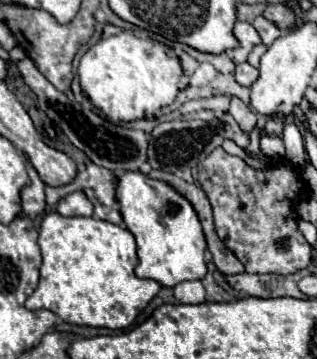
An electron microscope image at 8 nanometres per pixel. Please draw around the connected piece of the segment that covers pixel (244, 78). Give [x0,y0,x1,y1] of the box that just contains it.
[234,62,258,86]

